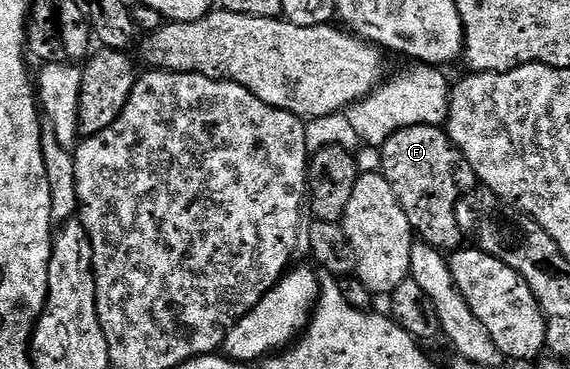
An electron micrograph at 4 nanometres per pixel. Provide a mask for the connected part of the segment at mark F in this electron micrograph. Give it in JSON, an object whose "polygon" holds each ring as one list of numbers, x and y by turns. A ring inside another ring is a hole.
{"polygon":[[411,125,401,128,380,146,380,174,391,181,391,189,395,189,395,197,399,197,399,205,403,205,403,213,407,213,407,221,411,221,414,232,424,242,430,243,442,253,452,253,462,246,461,219,457,216,457,202,468,193,469,187,478,186,477,174,463,157,463,153,449,139,448,130,431,125]]}

